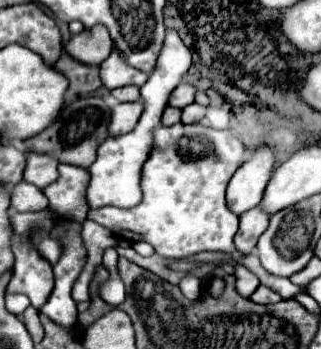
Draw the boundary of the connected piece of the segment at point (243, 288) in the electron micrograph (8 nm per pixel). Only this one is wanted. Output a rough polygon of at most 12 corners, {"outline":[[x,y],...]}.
{"outline":[[236,263],[236,287],[250,297],[260,285],[258,277]]}

